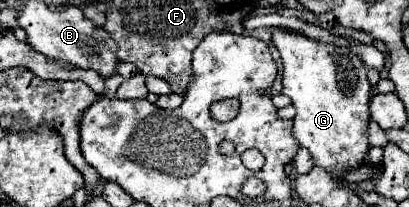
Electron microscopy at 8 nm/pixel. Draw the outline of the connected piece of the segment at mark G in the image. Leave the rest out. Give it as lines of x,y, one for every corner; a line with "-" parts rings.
285,30
273,32
273,44
277,46
283,58
283,94
293,100
297,110
293,134
299,140
299,146
309,150
315,164
329,172
333,178
341,180
345,172
365,164
369,152
367,128
369,128
369,102
371,102
371,84
367,80
367,70
357,54
351,54
347,48
325,44
303,34
293,34

